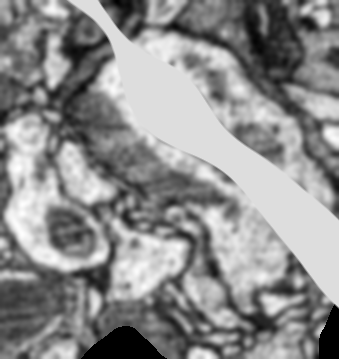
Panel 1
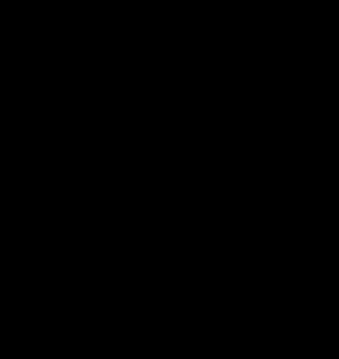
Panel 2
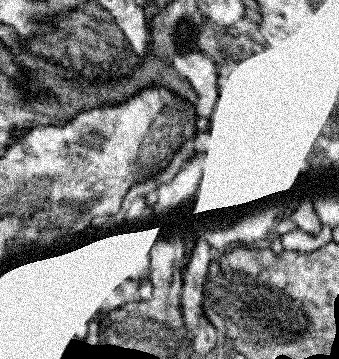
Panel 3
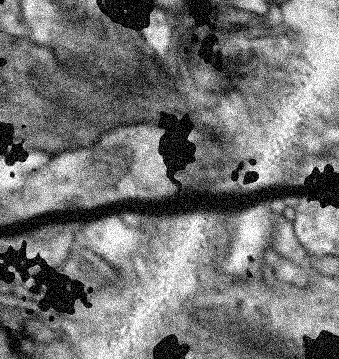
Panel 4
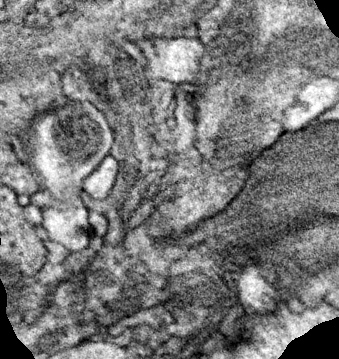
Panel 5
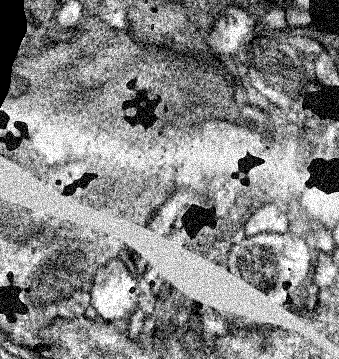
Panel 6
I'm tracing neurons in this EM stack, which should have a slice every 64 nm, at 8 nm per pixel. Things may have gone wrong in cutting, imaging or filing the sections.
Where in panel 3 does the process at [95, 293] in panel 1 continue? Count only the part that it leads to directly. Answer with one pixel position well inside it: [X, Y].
[204, 338]

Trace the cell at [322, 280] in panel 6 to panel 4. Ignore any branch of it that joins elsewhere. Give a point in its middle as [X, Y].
[286, 246]

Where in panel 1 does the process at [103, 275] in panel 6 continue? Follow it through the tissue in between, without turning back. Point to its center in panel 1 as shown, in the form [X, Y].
[142, 263]

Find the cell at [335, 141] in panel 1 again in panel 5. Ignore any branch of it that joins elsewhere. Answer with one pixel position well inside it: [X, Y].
[316, 95]

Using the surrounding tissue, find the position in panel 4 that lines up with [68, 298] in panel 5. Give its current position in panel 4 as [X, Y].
[300, 142]

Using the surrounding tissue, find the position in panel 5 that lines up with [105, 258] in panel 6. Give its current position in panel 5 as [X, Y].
[212, 75]

